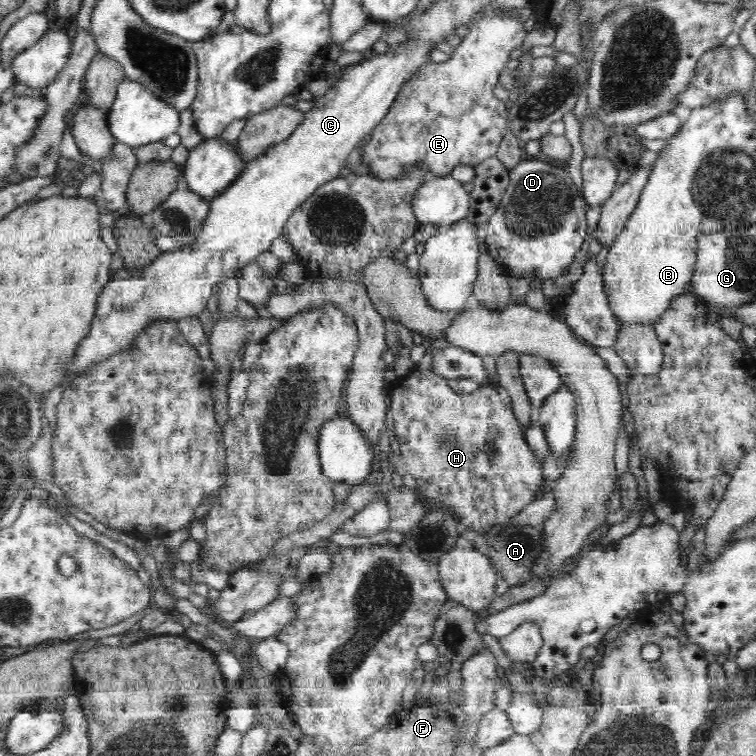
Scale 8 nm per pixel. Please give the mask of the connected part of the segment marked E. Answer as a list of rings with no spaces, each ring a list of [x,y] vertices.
[[[496,7],[483,12],[469,25],[470,32],[461,43],[450,50],[448,60],[422,63],[419,69],[405,80],[388,114],[371,132],[372,138],[364,148],[364,164],[372,168],[374,177],[382,176],[382,181],[399,180],[412,168],[427,170],[425,174],[428,178],[448,176],[455,166],[476,166],[487,158],[496,156],[508,128],[506,102],[496,98],[494,86],[498,84],[500,72],[506,70],[506,64],[511,60],[510,52],[521,47],[527,34],[522,21],[505,15],[506,11],[499,12]]]

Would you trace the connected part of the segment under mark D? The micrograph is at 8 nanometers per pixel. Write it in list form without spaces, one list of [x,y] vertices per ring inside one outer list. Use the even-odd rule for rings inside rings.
[[[531,157],[523,158],[509,172],[510,180],[501,203],[489,218],[487,236],[483,241],[489,256],[510,278],[560,277],[572,264],[574,254],[585,247],[586,207],[566,166],[552,166]]]

